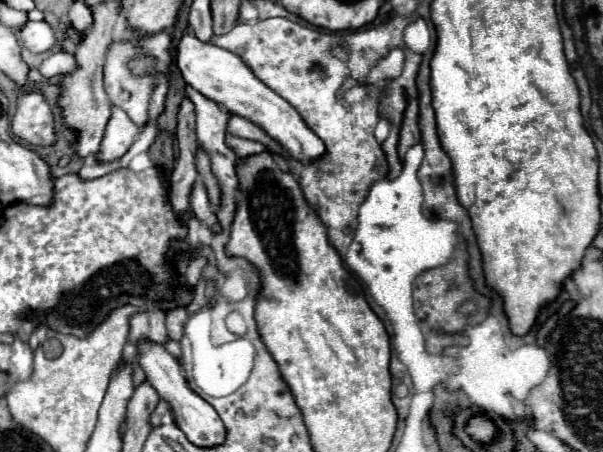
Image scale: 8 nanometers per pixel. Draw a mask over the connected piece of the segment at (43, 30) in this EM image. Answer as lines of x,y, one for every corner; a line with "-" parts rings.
28,22
20,32
20,42
30,52
48,52
56,46
54,30
46,22

